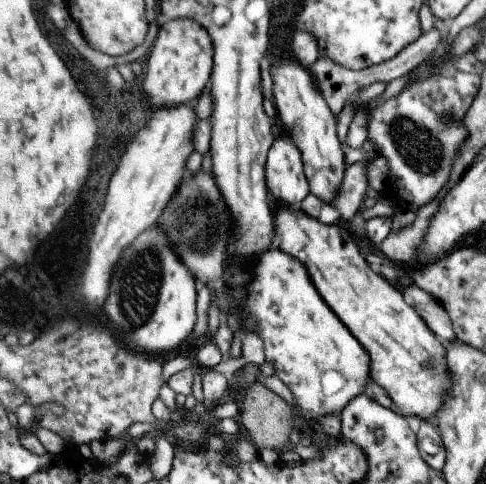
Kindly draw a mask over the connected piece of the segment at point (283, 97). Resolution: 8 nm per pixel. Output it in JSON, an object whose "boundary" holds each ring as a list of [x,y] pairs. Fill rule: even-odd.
{"boundary":[[[292,57],[292,60],[274,66],[272,76],[276,94],[276,104],[273,106],[284,123],[286,134],[295,140],[302,151],[311,192],[325,204],[330,204],[337,198],[348,173],[346,156],[336,130],[336,115],[321,93],[310,67],[301,66]]]}

